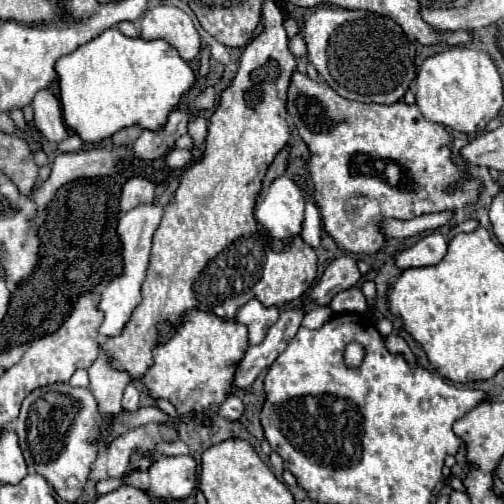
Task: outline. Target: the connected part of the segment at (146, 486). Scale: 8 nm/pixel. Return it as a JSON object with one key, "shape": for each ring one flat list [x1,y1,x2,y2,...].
{"shape":[[156,456,150,468,146,470,134,470,126,474,124,478,106,478,96,484,98,494,108,494,120,486,136,486,144,490,148,496,156,496,160,500,186,500,196,484,196,462,192,456]]}

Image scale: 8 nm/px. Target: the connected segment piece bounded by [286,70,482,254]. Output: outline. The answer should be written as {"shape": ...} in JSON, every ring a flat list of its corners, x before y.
{"shape":[[298,70,292,74,292,82,290,82,290,88,288,88,288,114,300,134,300,138,306,142,308,150,310,150,310,164,308,164,308,170,310,170,310,176,312,176,312,182,314,182,314,198,316,198,316,206,320,208,320,214,322,214,322,226,324,230,328,232,328,236,348,254,376,254,386,238,384,234,380,232,382,228,382,222,386,218,396,218,396,220,412,220,416,216,422,216,422,214,430,214,430,212,444,212,444,210,454,210,454,208,464,208,464,206,470,206,474,202,478,202,478,194,482,190,482,182,478,178,472,178,468,176,460,166,456,166,452,162,452,136,446,132,444,126,440,124,434,124,434,122,428,122,424,120,424,116,420,114,418,106,408,106,404,104,402,100,396,102,396,104,364,104,364,102,352,102,352,100,346,100,342,96,338,96,324,80,310,80,306,74,300,74]]}

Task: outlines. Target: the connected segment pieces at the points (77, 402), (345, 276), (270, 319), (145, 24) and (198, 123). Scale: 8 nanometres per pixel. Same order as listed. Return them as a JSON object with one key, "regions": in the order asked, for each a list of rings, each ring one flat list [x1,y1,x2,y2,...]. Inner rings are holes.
{"regions":[[[56,382,44,388,36,388,26,396,20,408,20,416,14,422,14,430,20,438,20,448,28,468,44,476,58,492,60,498,74,502,82,494,82,486,88,480,90,468,98,452,108,444,110,436,120,436,130,428,144,426,148,422,170,422,170,418,158,408,138,408,138,412,122,412,112,420,98,412,98,404,88,388,74,388,64,382]],[[344,254,338,260,332,260,328,264,328,268,322,274,322,278,308,292,308,300,314,302,314,304,320,304,320,306,326,306,326,304,330,304,330,300,338,292,356,286,360,282,360,278,362,276,360,276,360,270,358,270,354,258]],[[248,300,240,310,236,320,248,326,248,340,250,344,260,344,268,332,268,328,278,320,280,308,278,306,264,306,260,300]],[[156,6,140,20,144,40,166,40,178,50,182,60,192,60,200,52,200,36,192,18,176,6]],[[194,118,188,126,188,134,194,138,194,146,202,146,204,144,204,138,208,134,208,126,206,126,206,120,204,118]]]}

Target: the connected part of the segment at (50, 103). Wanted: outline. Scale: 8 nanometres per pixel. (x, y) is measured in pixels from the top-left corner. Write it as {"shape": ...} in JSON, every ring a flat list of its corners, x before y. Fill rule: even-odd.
{"shape":[[40,90,34,100,34,124,44,134,46,140,62,142,68,138,68,128,62,118,62,106,50,90]]}

